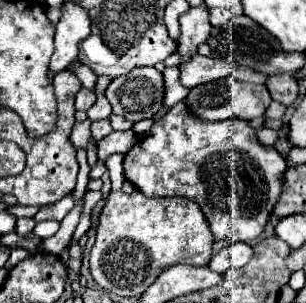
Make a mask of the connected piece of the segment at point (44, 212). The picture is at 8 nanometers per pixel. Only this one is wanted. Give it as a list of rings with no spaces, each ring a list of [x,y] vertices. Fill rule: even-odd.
[[[74,192],[72,194],[68,194],[68,196],[64,196],[62,200],[58,200],[58,202],[52,202],[50,206],[44,206],[44,208],[40,208],[38,212],[36,212],[36,216],[34,216],[34,220],[36,222],[40,222],[40,220],[48,220],[48,218],[54,218],[54,220],[62,220],[70,210],[72,210],[72,206],[74,206]]]

